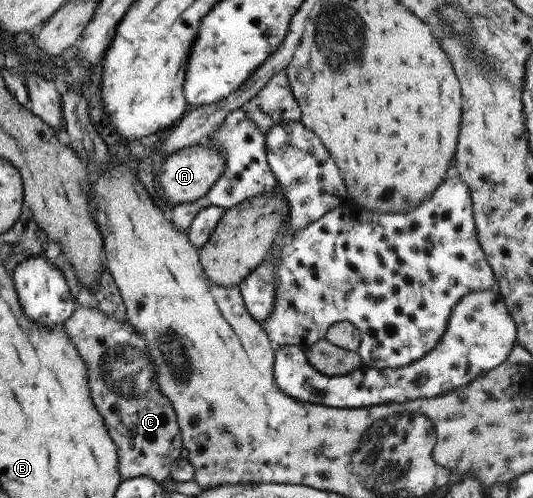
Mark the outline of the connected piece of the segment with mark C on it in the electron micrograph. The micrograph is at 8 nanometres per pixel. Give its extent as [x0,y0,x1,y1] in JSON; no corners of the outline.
[64,306,182,482]

